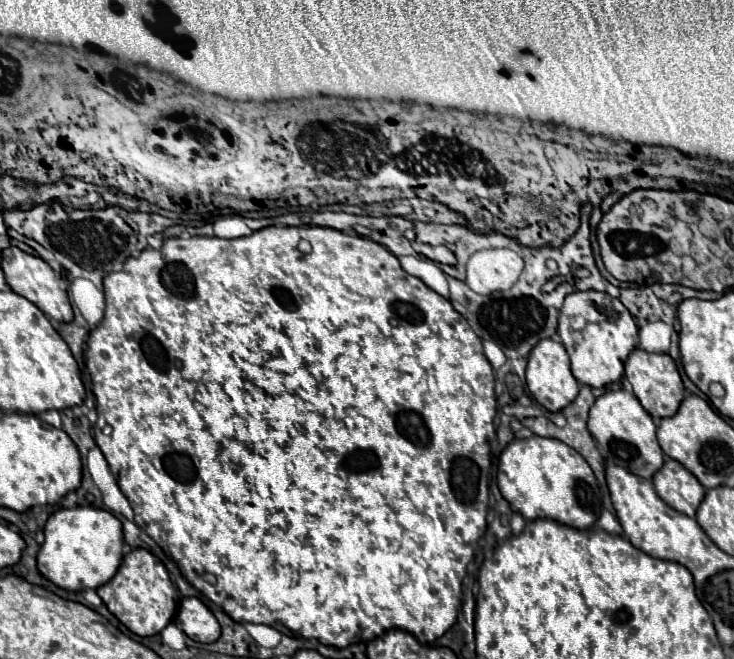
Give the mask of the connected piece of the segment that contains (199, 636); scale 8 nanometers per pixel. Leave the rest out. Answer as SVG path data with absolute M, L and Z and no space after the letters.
M184 597L174 617L178 625L190 639L198 643L214 643L220 637L220 625L212 611L198 597Z

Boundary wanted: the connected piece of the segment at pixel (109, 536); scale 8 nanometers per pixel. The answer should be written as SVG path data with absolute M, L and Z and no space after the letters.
M74 507L54 511L44 525L44 543L38 551L40 573L62 589L98 589L108 583L122 561L122 523L110 511L96 507Z

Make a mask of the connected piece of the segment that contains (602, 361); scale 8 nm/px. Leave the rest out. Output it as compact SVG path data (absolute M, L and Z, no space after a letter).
M576 291L564 299L558 317L558 335L570 355L572 375L590 387L606 387L624 377L624 359L638 347L638 327L630 311L608 293Z

